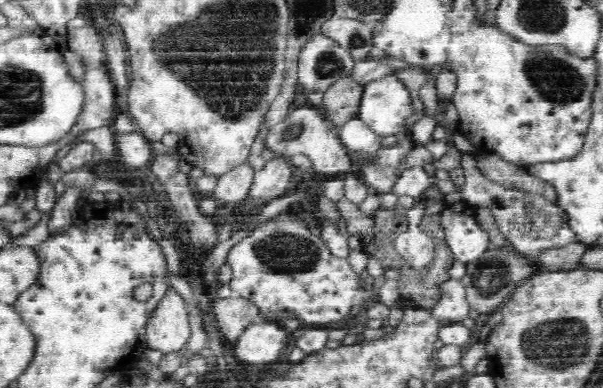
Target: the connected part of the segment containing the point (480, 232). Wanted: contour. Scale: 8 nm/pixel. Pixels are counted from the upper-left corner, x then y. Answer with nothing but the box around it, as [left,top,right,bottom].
[438,201,489,265]

